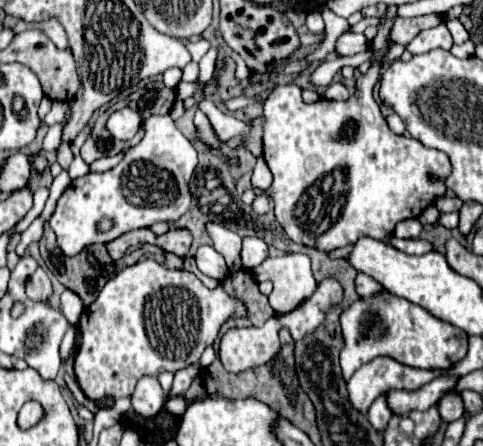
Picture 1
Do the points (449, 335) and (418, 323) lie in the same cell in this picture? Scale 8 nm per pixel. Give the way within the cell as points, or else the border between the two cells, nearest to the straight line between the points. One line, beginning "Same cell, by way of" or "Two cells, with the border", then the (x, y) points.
Same cell, by way of (434, 330)

